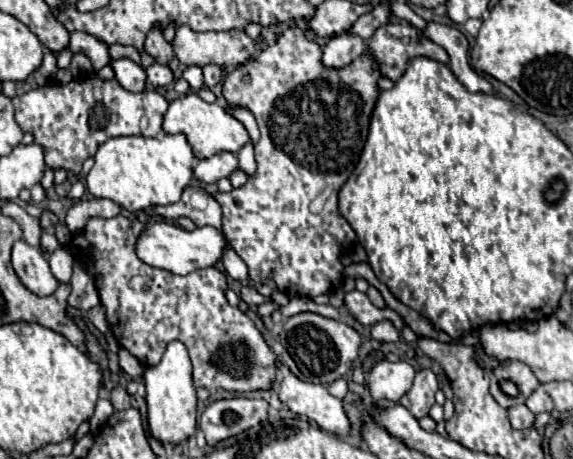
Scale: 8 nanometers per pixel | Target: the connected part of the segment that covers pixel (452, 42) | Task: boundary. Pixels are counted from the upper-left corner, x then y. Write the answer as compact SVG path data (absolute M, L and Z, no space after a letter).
M429 22L425 26L425 30L423 30L423 36L427 40L433 40L435 44L439 44L439 46L443 46L447 50L447 54L449 54L449 68L465 84L467 90L497 94L491 88L491 84L483 76L473 72L473 68L469 66L469 62L467 62L467 48L469 48L469 44L467 44L465 36L457 28L445 26L445 24L437 24L437 22Z

